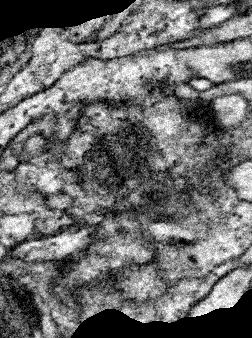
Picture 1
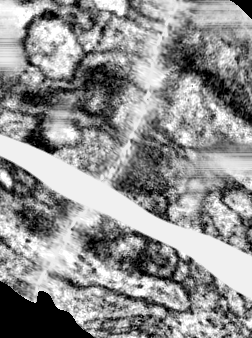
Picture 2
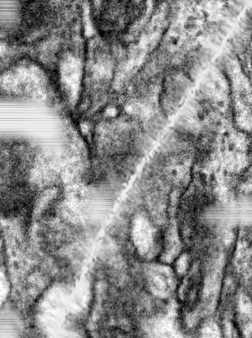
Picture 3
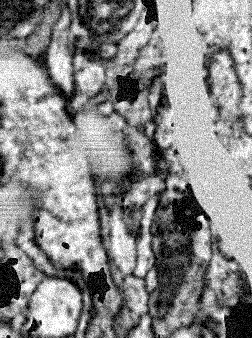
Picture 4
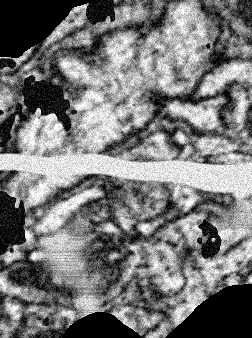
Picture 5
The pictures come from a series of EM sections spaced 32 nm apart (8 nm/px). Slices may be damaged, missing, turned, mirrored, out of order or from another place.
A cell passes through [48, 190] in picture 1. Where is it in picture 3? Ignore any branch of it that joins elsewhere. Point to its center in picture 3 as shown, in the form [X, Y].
[147, 111]

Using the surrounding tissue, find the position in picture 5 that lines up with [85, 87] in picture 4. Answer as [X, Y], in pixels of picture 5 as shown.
[198, 114]

